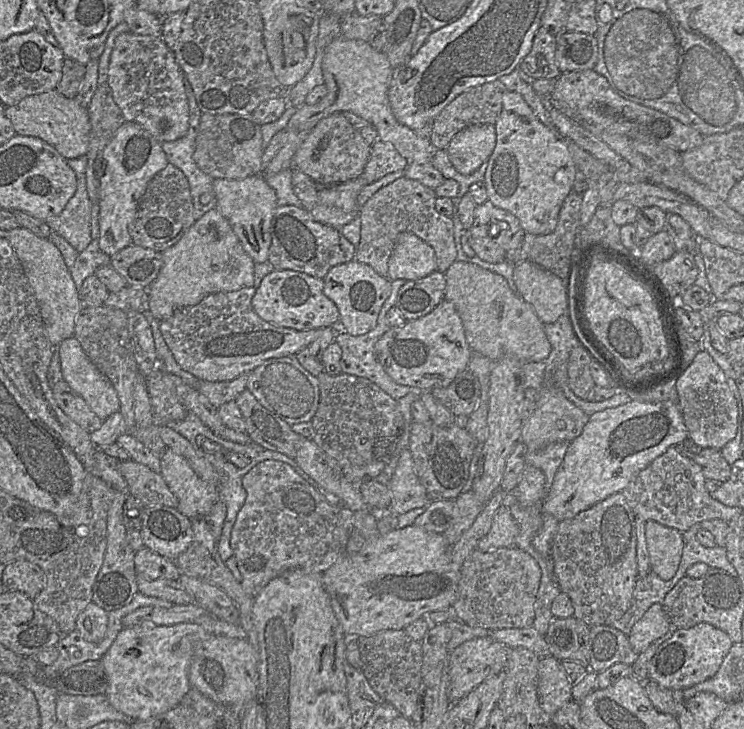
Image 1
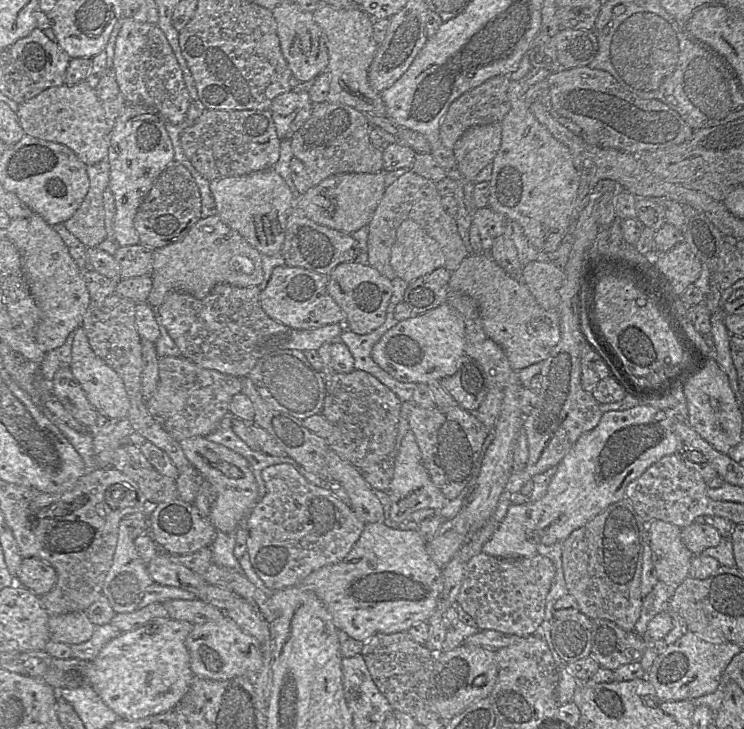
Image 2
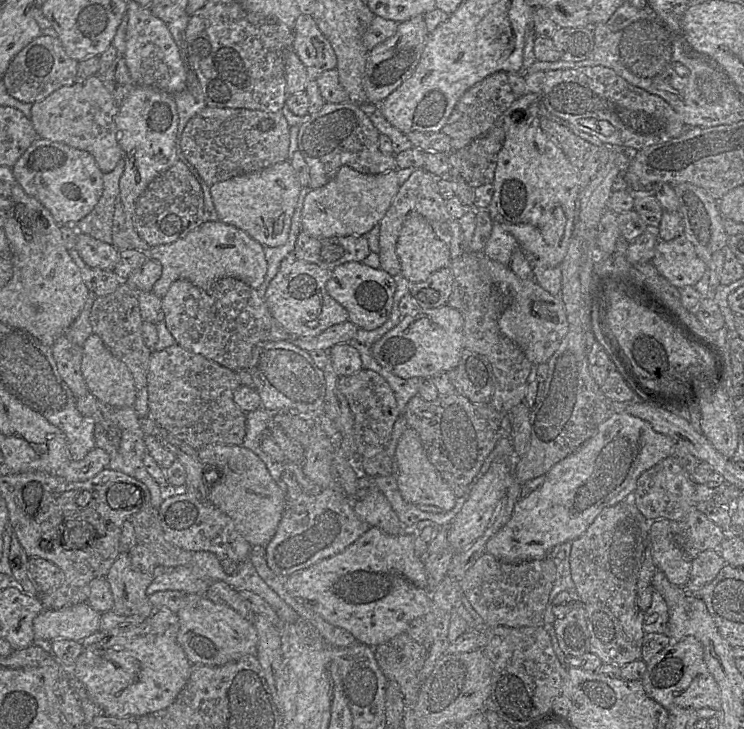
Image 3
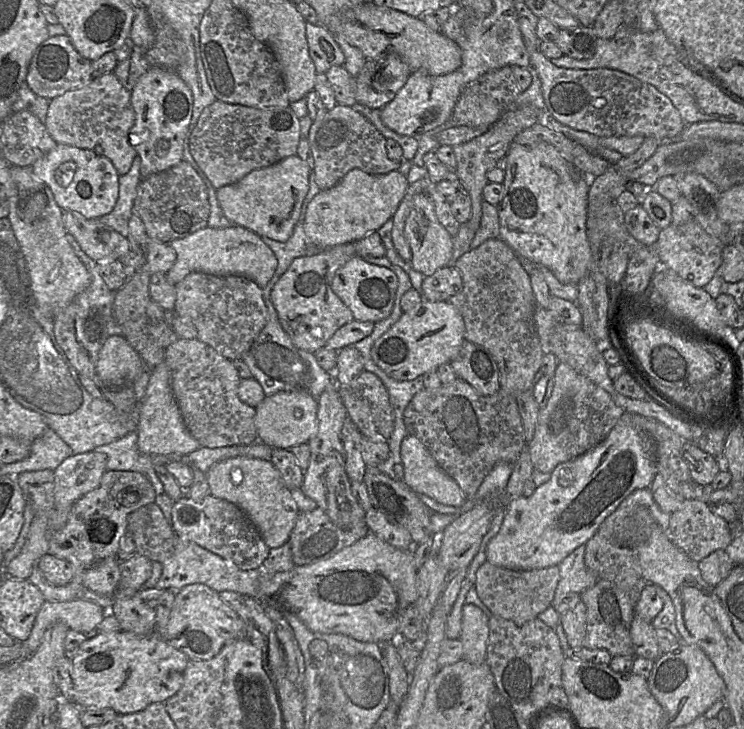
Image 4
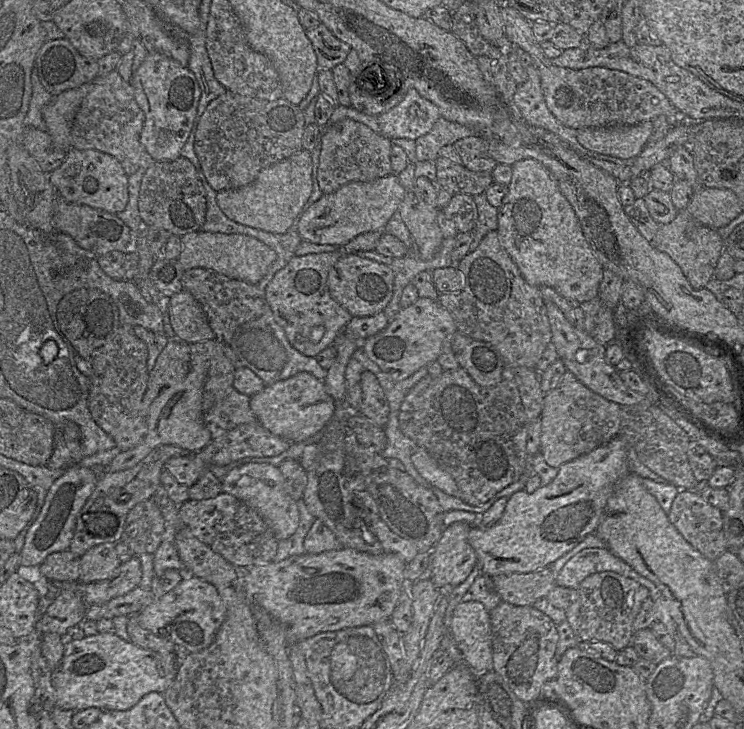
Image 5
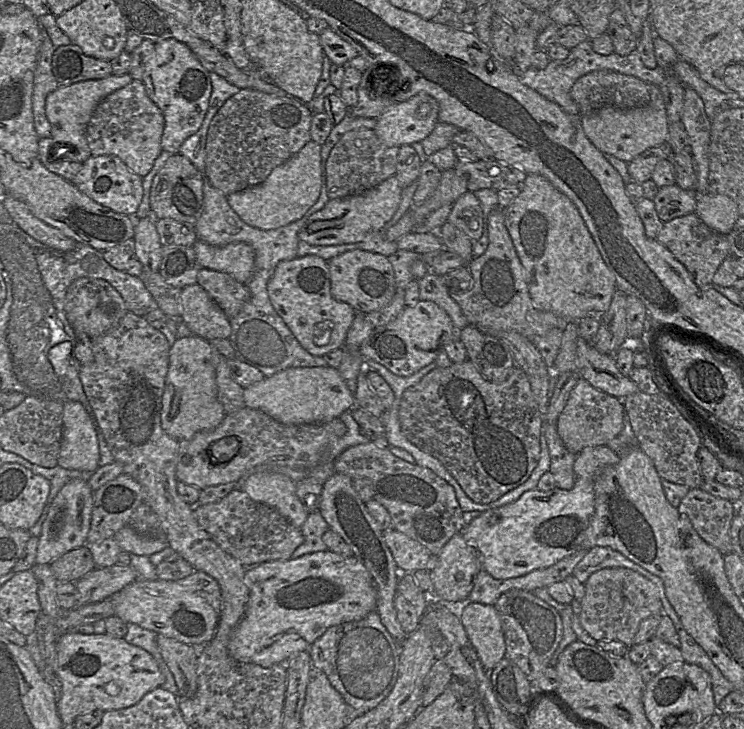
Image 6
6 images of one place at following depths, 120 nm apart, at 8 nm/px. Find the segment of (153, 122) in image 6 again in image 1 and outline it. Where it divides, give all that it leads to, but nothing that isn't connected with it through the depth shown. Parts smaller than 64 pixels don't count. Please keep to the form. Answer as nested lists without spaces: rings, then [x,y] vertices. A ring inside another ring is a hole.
[[[57,90],[27,96],[17,104],[5,108],[17,135],[38,137],[66,159],[85,156],[89,145],[90,121],[87,107],[75,98],[67,98]]]

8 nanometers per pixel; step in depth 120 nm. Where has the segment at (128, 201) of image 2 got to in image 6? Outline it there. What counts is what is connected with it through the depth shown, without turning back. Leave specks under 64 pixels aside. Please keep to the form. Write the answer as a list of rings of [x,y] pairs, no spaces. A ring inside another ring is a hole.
[[[173,38],[154,43],[154,50],[144,65],[142,83],[149,98],[164,116],[161,137],[163,151],[177,154],[182,143],[199,129],[208,108],[211,95],[209,71],[205,69],[190,48]]]

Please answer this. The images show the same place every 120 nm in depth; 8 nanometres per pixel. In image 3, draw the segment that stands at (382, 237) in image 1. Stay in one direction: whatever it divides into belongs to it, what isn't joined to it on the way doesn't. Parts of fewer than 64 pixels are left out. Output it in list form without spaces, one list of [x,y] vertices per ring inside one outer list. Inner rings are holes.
[[[417,168],[410,177],[399,187],[385,216],[379,222],[379,259],[380,268],[395,276],[401,272],[401,262],[397,255],[397,242],[403,223],[410,212],[423,215],[431,224],[436,235],[443,240],[450,250],[452,260],[461,256],[466,250],[462,241],[459,219],[453,217],[446,206],[446,199],[441,195],[438,187],[440,177],[424,168]]]

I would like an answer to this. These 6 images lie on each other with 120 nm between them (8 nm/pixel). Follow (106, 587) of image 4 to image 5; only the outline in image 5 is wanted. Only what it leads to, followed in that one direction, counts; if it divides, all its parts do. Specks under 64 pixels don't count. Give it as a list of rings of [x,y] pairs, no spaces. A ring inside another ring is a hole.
[[[115,543],[90,548],[80,559],[79,582],[89,584],[110,579],[119,567]]]

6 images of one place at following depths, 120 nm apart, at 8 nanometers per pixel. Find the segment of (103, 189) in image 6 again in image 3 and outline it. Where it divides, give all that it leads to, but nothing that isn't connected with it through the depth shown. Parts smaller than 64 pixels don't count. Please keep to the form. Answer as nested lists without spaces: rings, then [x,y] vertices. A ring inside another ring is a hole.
[[[35,140],[11,169],[25,193],[47,208],[59,225],[76,224],[89,214],[103,191],[103,172],[94,157],[60,142]]]

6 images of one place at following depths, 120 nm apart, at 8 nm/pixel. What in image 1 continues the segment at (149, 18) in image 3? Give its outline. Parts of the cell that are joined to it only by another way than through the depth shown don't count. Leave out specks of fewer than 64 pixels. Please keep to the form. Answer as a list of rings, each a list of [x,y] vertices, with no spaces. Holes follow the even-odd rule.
[[[131,31],[120,34],[110,55],[107,84],[125,121],[135,122],[160,143],[183,137],[189,128],[189,103],[184,86],[184,75],[161,37],[137,35]]]

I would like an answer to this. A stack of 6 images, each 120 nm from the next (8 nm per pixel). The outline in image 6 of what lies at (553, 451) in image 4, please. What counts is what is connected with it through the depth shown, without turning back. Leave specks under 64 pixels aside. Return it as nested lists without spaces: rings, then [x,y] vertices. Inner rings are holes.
[[[580,378],[571,390],[566,405],[555,425],[567,450],[575,455],[586,447],[605,446],[623,428],[624,407],[620,399],[602,392]]]

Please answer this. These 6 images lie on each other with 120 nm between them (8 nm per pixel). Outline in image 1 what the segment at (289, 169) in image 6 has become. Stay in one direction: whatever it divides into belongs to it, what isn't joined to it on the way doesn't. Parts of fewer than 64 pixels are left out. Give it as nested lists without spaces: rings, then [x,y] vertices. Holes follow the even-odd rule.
[[[256,174],[243,179],[215,178],[213,189],[217,199],[215,208],[228,220],[245,252],[255,263],[267,261],[272,239],[272,219],[278,205],[276,193],[265,177]]]

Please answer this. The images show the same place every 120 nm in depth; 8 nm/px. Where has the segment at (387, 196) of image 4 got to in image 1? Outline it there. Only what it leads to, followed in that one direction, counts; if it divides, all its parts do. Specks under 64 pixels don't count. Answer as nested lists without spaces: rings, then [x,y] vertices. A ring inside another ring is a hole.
[[[359,177],[319,187],[318,197],[309,213],[314,220],[338,228],[348,224],[359,214],[357,197],[365,186],[365,179]]]

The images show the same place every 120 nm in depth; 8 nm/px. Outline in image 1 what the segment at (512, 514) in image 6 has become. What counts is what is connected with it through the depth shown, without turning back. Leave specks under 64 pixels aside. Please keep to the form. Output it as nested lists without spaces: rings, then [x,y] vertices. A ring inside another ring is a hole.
[[[632,400],[614,408],[595,412],[589,416],[582,433],[569,443],[564,459],[542,503],[542,513],[550,514],[558,521],[573,518],[613,493],[621,492],[655,458],[687,438],[688,431],[677,402]],[[501,505],[494,514],[490,530],[478,541],[476,549],[486,552],[515,546],[518,534],[519,526],[510,512],[510,507]]]

